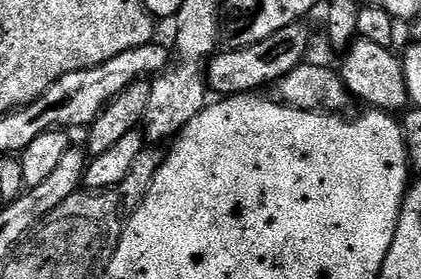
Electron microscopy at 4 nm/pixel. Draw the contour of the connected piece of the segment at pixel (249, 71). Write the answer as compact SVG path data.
M305 24L288 26L275 36L263 40L254 46L229 48L229 51L219 52L210 57L207 63L207 86L217 96L245 96L257 92L264 82L276 84L282 76L294 70L302 61L301 50L309 46L309 30Z

